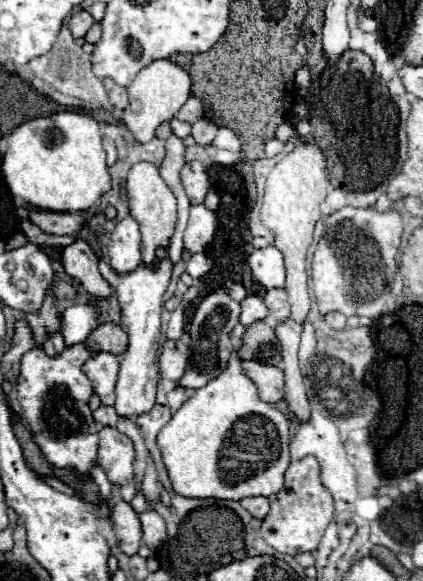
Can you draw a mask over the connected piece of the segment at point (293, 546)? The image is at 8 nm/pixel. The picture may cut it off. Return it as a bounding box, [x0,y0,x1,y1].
[259,457,333,555]

